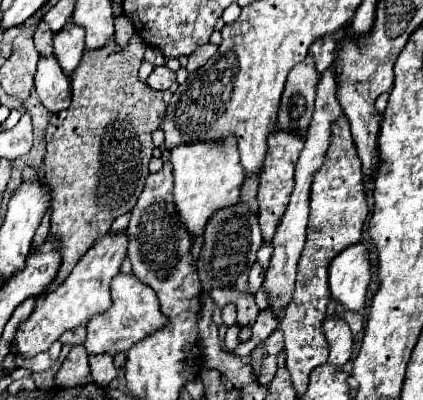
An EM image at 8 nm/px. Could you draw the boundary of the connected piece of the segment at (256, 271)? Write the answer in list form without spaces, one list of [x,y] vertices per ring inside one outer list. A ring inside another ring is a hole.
[[[255,264],[251,268],[251,274],[249,274],[249,290],[255,294],[261,284],[263,284],[263,270],[261,270],[259,264]]]

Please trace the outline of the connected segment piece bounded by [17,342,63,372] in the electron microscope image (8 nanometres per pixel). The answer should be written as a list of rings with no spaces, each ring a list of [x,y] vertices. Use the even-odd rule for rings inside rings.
[[[55,342],[55,346],[51,346],[51,350],[45,350],[43,354],[37,354],[35,358],[19,358],[17,356],[17,362],[19,362],[21,368],[27,368],[27,370],[33,370],[33,372],[43,372],[59,358],[61,346],[63,346],[61,342]]]

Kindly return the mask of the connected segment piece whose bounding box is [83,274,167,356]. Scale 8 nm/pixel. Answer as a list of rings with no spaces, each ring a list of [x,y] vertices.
[[[117,274],[111,282],[111,306],[105,312],[95,314],[87,322],[87,338],[85,338],[85,350],[87,354],[117,354],[127,352],[135,342],[141,342],[151,332],[163,328],[167,324],[167,318],[159,312],[159,300],[155,292],[139,282],[133,274]]]

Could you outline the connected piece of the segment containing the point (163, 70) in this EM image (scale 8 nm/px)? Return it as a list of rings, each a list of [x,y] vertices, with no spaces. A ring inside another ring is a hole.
[[[157,66],[153,74],[149,76],[147,84],[153,90],[169,90],[169,86],[175,82],[175,72],[171,72],[167,66]]]

